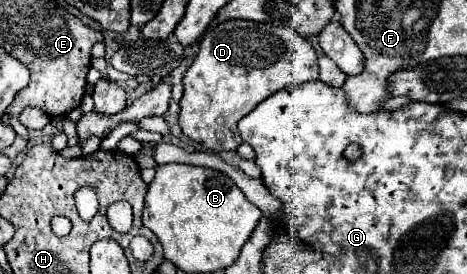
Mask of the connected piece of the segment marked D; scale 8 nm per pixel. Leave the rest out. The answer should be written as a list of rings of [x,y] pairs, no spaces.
[[[225,20],[217,24],[215,28],[209,28],[201,42],[199,42],[199,54],[195,56],[193,64],[183,76],[183,98],[179,102],[179,126],[183,132],[201,142],[205,148],[213,152],[221,150],[235,150],[241,144],[241,136],[237,132],[237,122],[247,116],[259,102],[269,98],[281,88],[297,86],[305,82],[319,80],[319,66],[317,66],[317,54],[311,46],[311,42],[303,36],[299,36],[293,28],[271,30],[267,24],[257,24],[253,20]]]

